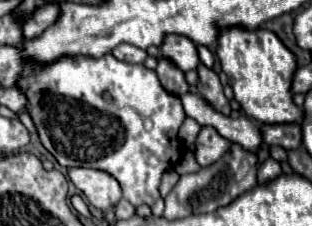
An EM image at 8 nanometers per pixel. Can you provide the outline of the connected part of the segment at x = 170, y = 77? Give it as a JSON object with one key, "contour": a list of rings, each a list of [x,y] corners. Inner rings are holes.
{"contour":[[[159,57],[159,65],[157,65],[157,75],[159,75],[159,81],[161,85],[171,93],[171,95],[177,95],[181,97],[183,93],[187,93],[187,83],[183,79],[183,71],[173,67],[167,59]]]}

